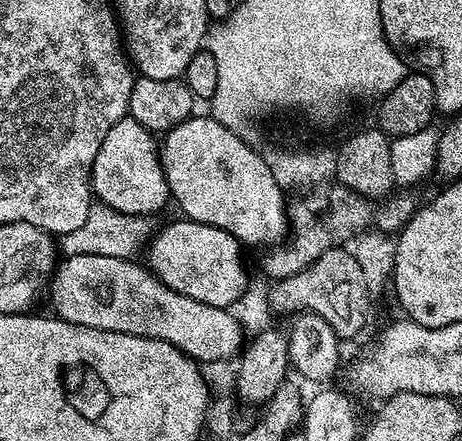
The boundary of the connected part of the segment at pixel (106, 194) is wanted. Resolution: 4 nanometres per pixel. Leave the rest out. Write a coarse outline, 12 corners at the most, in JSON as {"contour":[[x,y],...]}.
{"contour":[[128,115],[107,131],[100,204],[152,218],[171,201],[158,138]]}

